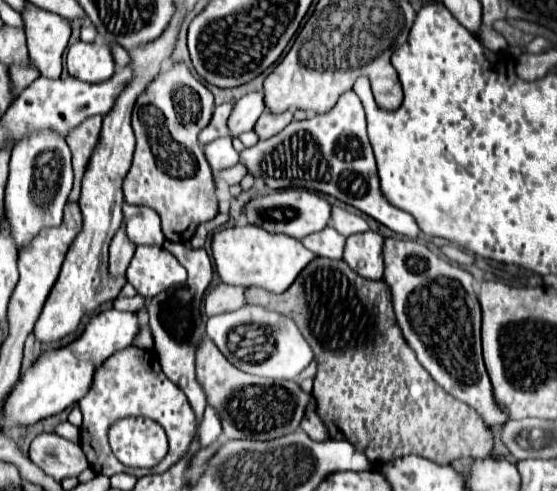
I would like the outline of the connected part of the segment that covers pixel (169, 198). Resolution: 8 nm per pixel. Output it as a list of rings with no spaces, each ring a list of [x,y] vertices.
[[[176,62],[168,72],[158,74],[148,88],[140,94],[136,100],[134,112],[132,112],[132,128],[136,134],[136,150],[134,150],[134,160],[132,168],[124,178],[124,200],[128,204],[138,204],[138,206],[148,206],[154,208],[160,218],[162,218],[162,232],[168,240],[172,242],[188,242],[192,234],[196,232],[198,224],[212,220],[218,214],[216,206],[216,194],[214,194],[214,178],[212,170],[204,158],[202,146],[198,146],[198,132],[210,122],[214,110],[214,96],[212,92],[198,82],[188,66],[184,62]]]

